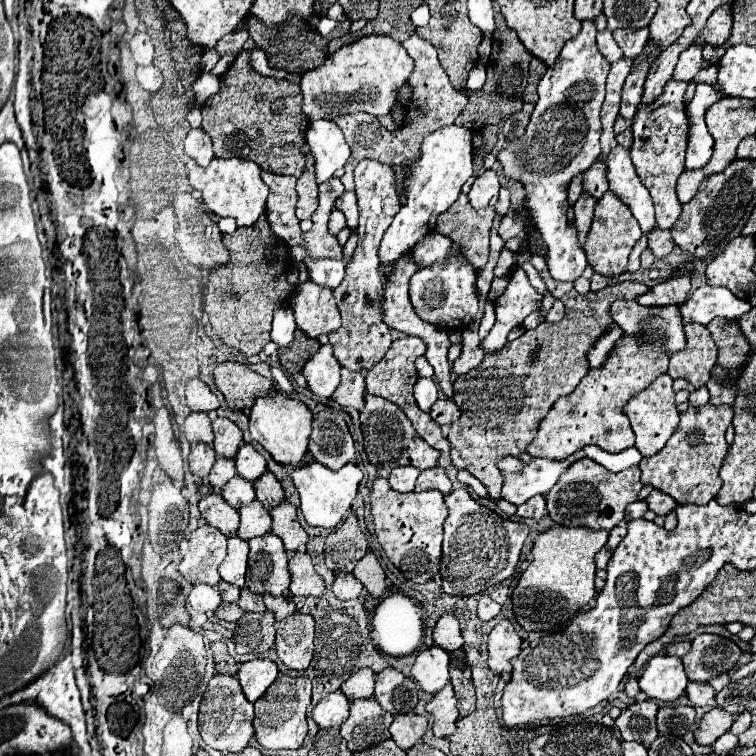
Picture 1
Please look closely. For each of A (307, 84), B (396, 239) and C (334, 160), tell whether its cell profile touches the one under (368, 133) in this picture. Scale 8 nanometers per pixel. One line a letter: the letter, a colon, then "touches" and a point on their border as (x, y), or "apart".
A: touches (410, 58)
B: touches (424, 139)
C: touches (346, 141)

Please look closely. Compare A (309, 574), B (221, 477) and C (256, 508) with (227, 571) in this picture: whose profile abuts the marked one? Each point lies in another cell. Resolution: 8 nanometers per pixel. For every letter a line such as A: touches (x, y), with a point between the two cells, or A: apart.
A: apart
B: apart
C: touches (241, 538)

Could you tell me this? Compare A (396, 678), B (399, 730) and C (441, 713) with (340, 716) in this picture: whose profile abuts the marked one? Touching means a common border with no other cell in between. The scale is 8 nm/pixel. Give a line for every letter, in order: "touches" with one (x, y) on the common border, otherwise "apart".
A: apart
B: apart
C: apart

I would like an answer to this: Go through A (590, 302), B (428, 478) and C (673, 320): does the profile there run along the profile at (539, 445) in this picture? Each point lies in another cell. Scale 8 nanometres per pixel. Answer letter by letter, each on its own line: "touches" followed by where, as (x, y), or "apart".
A: touches (550, 408)
B: apart
C: touches (634, 337)

